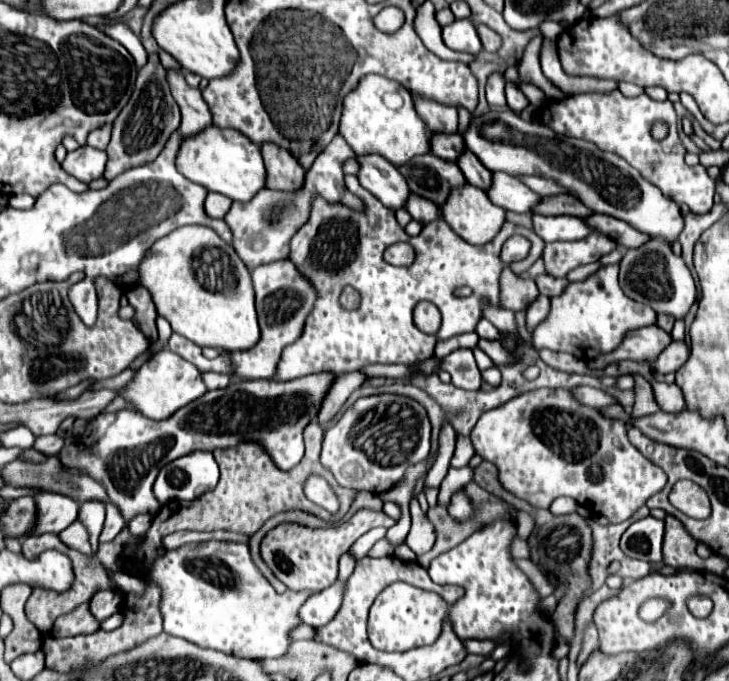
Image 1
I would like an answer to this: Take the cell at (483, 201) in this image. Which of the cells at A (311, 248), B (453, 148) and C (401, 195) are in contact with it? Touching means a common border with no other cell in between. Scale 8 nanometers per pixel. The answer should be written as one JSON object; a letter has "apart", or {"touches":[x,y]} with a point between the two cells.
{"A":{"touches":[467,240]},"B":"apart","C":"apart"}

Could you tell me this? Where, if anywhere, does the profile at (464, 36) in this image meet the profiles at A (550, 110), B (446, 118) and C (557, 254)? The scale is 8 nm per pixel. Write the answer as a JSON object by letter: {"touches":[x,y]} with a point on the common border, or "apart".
{"A":"apart","B":"apart","C":"apart"}

